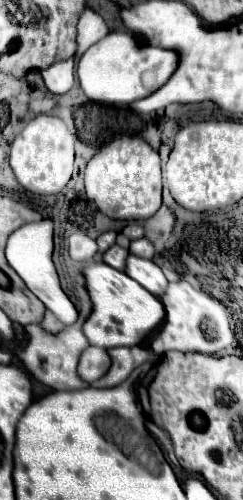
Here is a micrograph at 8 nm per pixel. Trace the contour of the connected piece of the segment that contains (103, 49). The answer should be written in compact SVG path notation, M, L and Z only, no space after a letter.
M110 32L100 42L90 46L76 64L80 88L92 102L102 104L130 104L156 92L172 76L178 66L176 52L138 46L128 32Z

